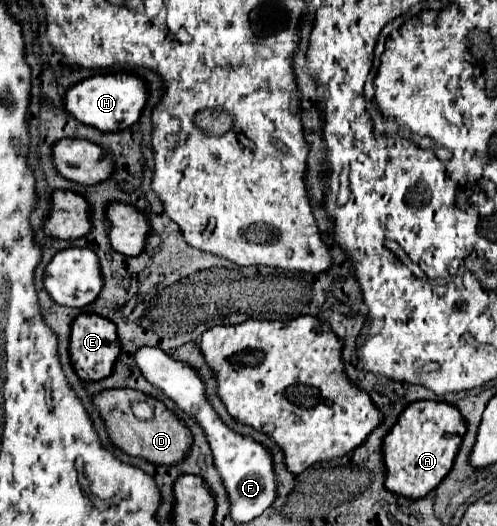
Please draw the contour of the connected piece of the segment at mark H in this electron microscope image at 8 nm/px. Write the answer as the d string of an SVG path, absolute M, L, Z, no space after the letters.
M108 73L108 75L94 75L66 93L66 111L74 115L80 123L92 125L98 131L122 131L140 121L144 105L148 101L148 87L140 75L134 73Z

